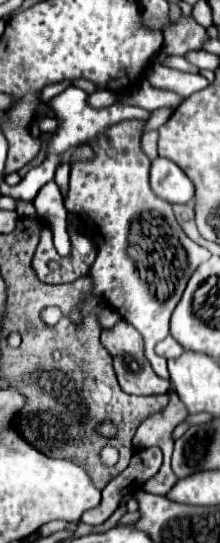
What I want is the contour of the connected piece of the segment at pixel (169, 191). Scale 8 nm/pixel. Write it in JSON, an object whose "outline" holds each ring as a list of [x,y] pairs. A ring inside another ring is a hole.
{"outline":[[[166,158],[152,160],[150,186],[158,198],[170,204],[188,204],[194,200],[194,184],[190,178]]]}

